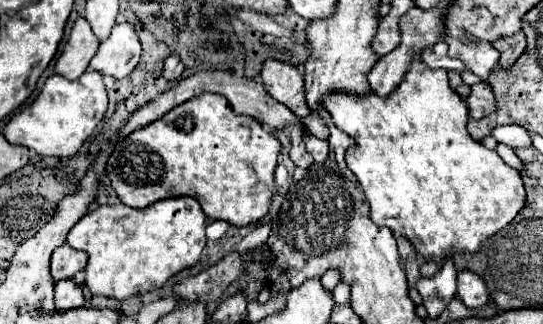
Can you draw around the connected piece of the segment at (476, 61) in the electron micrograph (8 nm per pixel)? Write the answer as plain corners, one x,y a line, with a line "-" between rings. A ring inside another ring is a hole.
444,37
444,41
448,43
448,57
460,59
470,73
478,75
482,83
488,83
490,69
500,59
500,53
490,43
474,43
472,39
470,45
466,45
462,43
462,39
454,37

